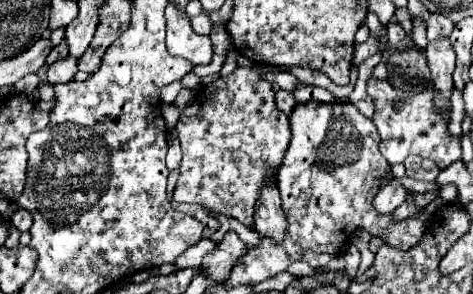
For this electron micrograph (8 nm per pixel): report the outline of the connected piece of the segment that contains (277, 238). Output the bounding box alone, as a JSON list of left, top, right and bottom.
[254,187,288,243]

